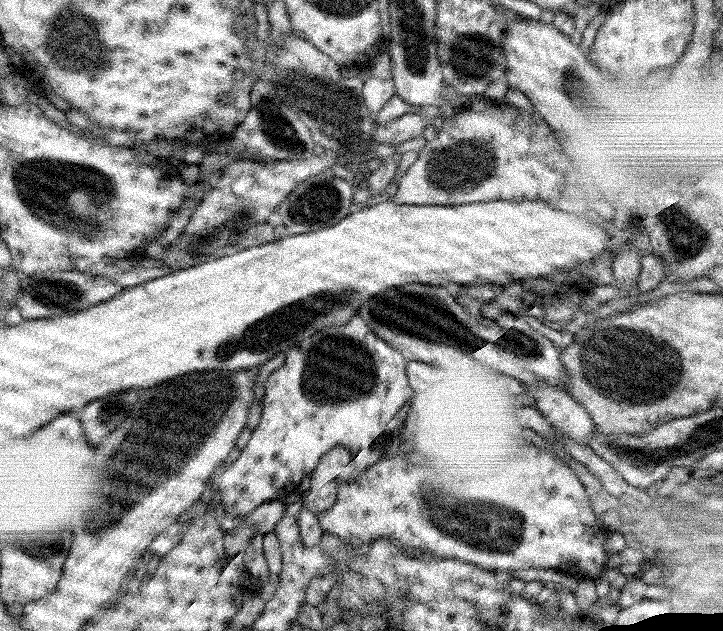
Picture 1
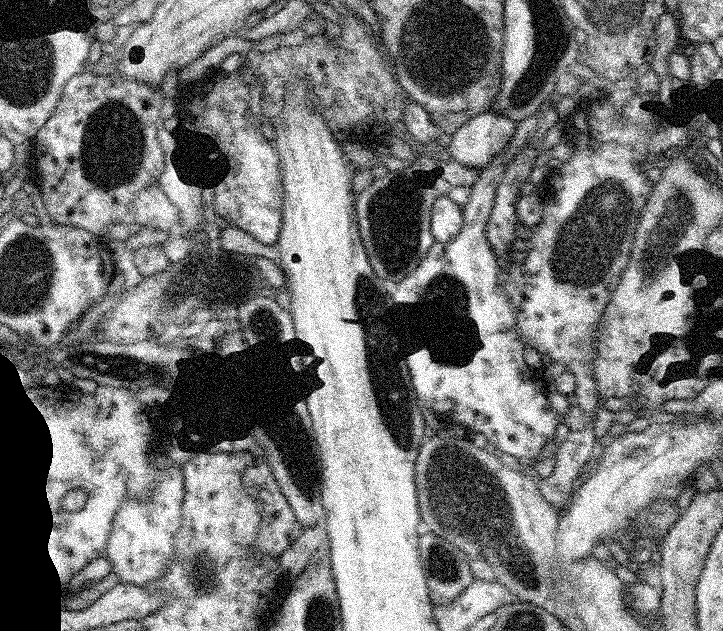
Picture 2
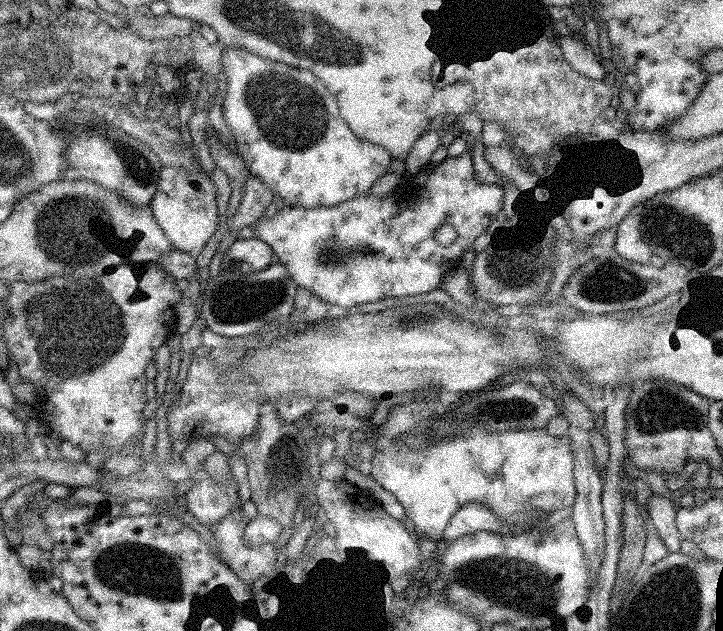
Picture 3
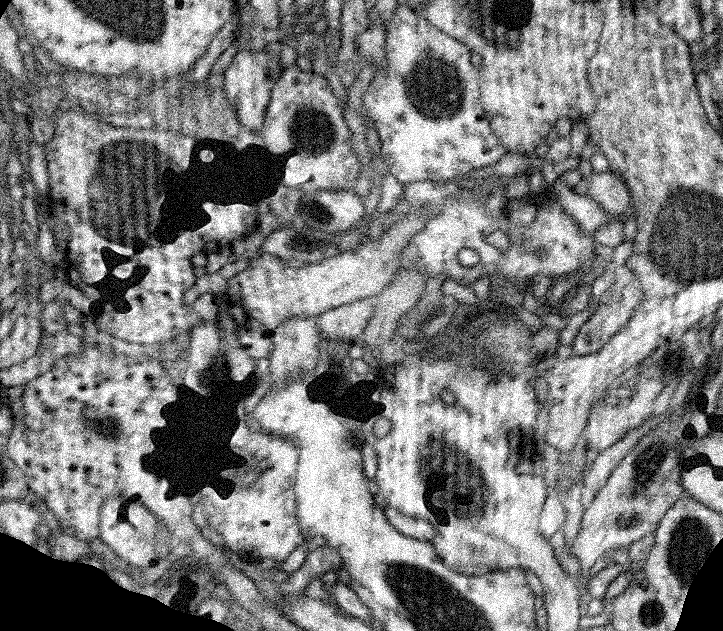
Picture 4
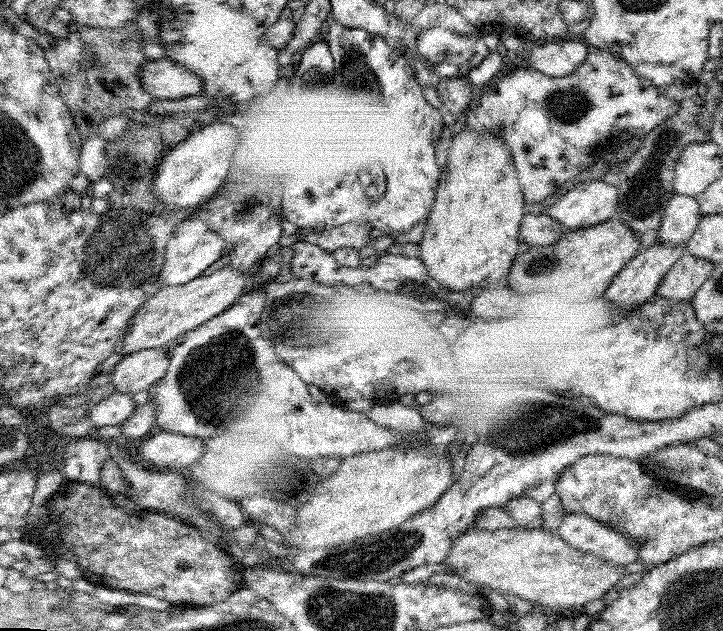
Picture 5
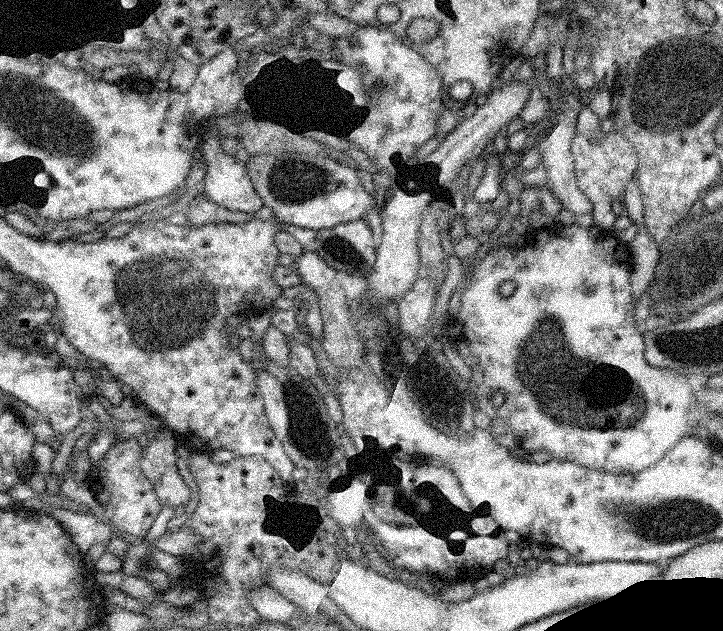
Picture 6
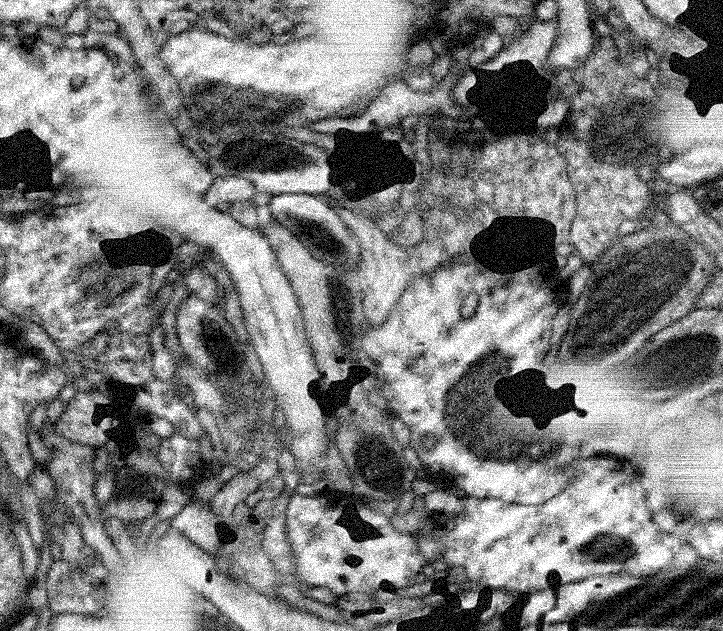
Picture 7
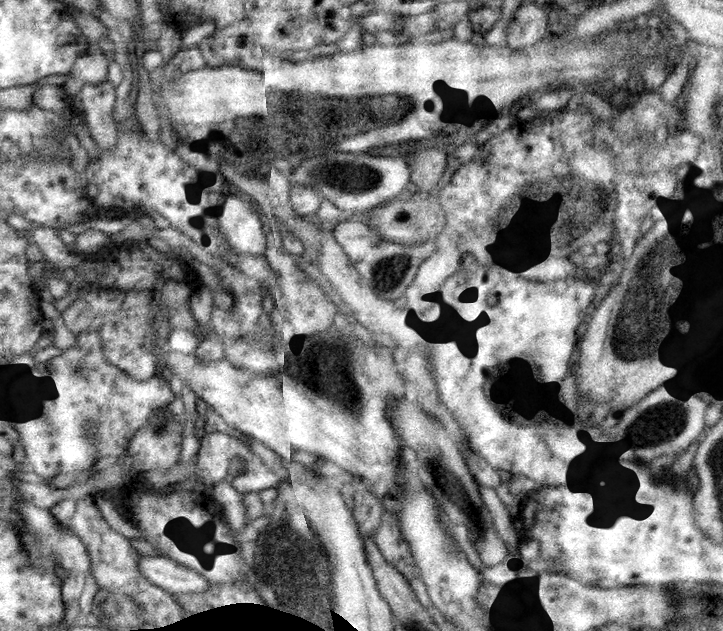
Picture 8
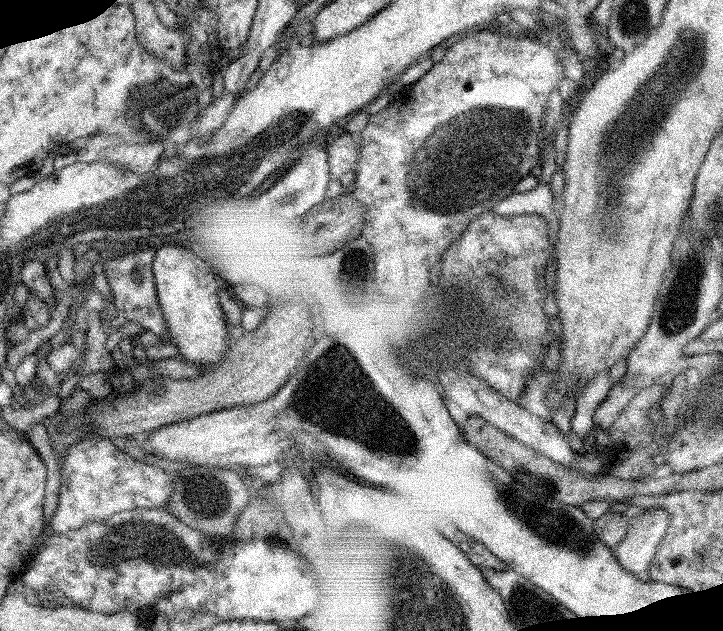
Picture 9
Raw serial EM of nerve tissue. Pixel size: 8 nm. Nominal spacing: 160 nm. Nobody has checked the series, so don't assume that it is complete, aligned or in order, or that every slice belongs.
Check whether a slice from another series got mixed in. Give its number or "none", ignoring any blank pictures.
5

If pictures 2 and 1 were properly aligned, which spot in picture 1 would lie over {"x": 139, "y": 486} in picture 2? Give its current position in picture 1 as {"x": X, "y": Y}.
{"x": 137, "y": 109}

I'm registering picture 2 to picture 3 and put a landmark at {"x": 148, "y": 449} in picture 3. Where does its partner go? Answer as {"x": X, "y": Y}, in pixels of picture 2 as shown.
{"x": 235, "y": 145}

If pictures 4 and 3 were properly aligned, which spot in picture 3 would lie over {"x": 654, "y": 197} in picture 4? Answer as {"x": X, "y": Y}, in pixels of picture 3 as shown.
{"x": 529, "y": 143}

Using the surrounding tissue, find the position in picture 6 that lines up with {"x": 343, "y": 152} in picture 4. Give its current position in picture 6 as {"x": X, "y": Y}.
{"x": 325, "y": 177}

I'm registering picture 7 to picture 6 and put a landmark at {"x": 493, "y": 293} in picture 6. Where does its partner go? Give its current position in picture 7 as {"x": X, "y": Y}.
{"x": 436, "y": 331}

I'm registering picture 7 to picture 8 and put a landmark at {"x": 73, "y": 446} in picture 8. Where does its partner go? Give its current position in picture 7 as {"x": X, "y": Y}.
{"x": 16, "y": 399}

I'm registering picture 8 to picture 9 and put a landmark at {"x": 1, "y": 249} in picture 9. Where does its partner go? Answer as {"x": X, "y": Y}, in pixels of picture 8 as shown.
{"x": 94, "y": 125}

